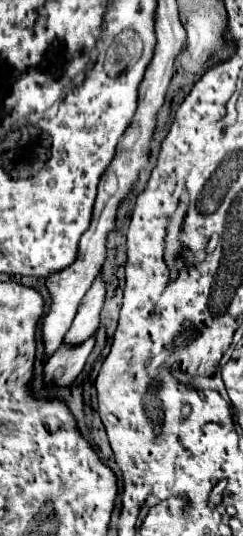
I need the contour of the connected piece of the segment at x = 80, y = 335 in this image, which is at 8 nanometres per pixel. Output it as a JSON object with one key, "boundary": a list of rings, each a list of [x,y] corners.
{"boundary":[[[98,275],[88,293],[84,295],[80,309],[72,321],[72,327],[64,335],[66,345],[82,345],[94,331],[98,329],[100,323],[100,309],[104,305],[104,295],[106,295],[106,285],[102,283],[102,277]]]}

